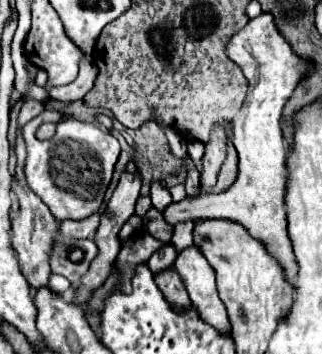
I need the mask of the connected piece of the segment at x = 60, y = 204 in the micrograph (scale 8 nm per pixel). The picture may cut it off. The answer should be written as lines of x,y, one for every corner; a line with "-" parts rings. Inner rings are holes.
43,111
23,127
23,135
29,151
25,163
27,183
31,191
49,207
53,217
57,221
65,221
85,219
97,213
121,153
119,141
93,123
77,121
73,117
61,121
59,111
-
41,123
57,123
57,133
51,141
39,141
35,137

